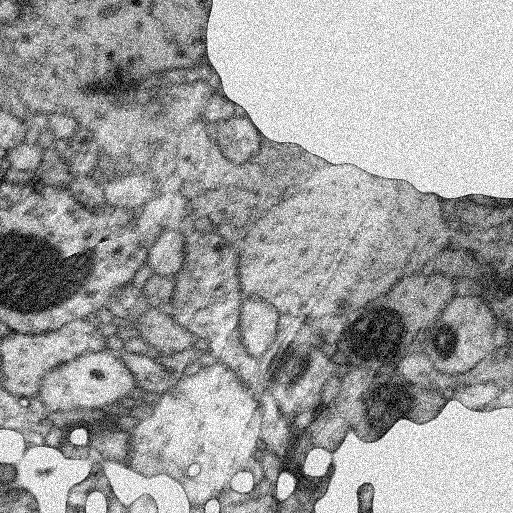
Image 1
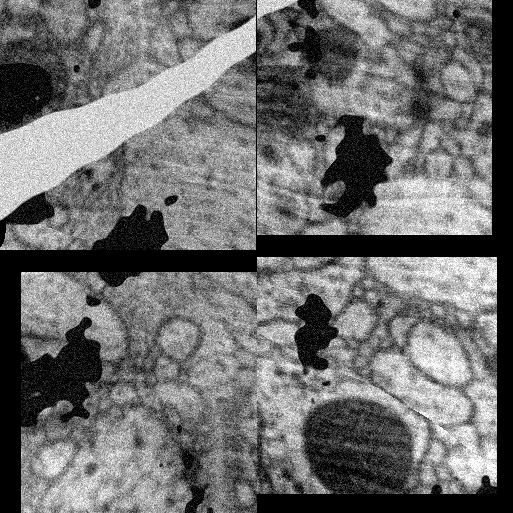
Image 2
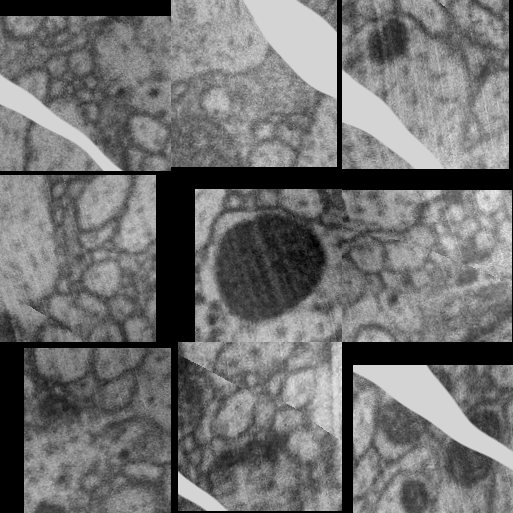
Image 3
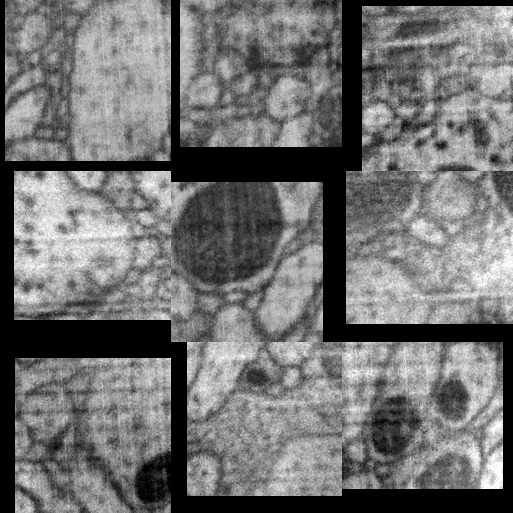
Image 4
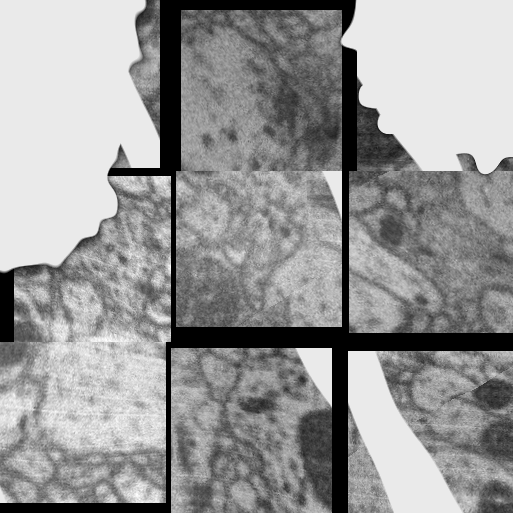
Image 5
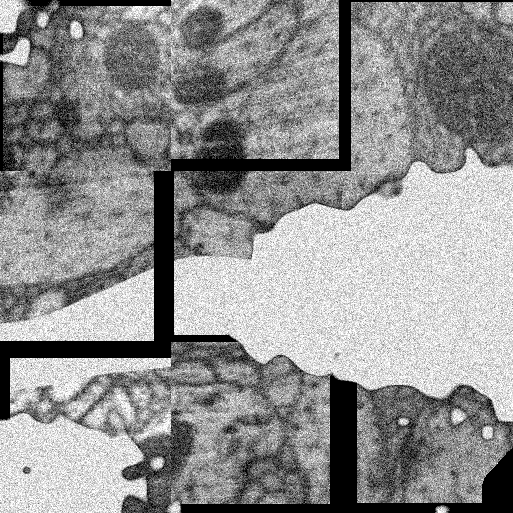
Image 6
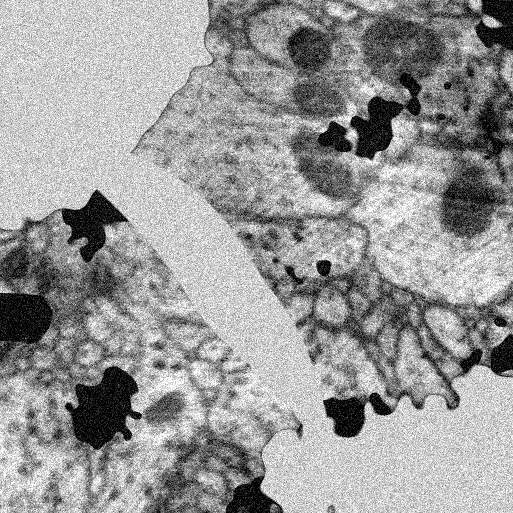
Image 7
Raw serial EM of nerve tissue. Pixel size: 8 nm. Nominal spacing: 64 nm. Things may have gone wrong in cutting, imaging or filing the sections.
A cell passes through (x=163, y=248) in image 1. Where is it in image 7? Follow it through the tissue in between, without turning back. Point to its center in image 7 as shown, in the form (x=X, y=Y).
(x=331, y=307)

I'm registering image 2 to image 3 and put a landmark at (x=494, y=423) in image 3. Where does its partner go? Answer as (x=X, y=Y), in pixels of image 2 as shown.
(x=294, y=124)

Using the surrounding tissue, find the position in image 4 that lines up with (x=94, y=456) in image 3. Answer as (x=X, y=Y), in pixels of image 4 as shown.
(x=471, y=263)

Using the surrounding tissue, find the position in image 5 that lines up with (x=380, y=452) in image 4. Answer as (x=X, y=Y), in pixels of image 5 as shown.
(x=41, y=272)

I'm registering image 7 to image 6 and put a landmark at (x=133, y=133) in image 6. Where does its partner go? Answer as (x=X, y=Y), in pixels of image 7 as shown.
(x=414, y=132)

